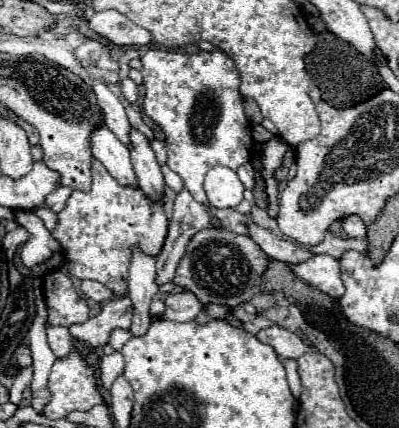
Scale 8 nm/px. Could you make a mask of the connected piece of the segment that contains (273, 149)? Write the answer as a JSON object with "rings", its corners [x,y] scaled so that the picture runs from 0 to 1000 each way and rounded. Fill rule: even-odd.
{"rings":[[[687,320],[662,339],[662,353],[657,353],[657,386],[662,386],[657,414],[667,423],[667,451],[672,451],[672,465],[677,465],[672,498],[682,507],[692,507],[692,498],[697,498],[697,465],[692,465],[697,442],[692,442],[692,423],[687,423],[687,400],[702,390],[717,348],[722,348],[722,339],[712,329],[702,329],[697,320]]]}

